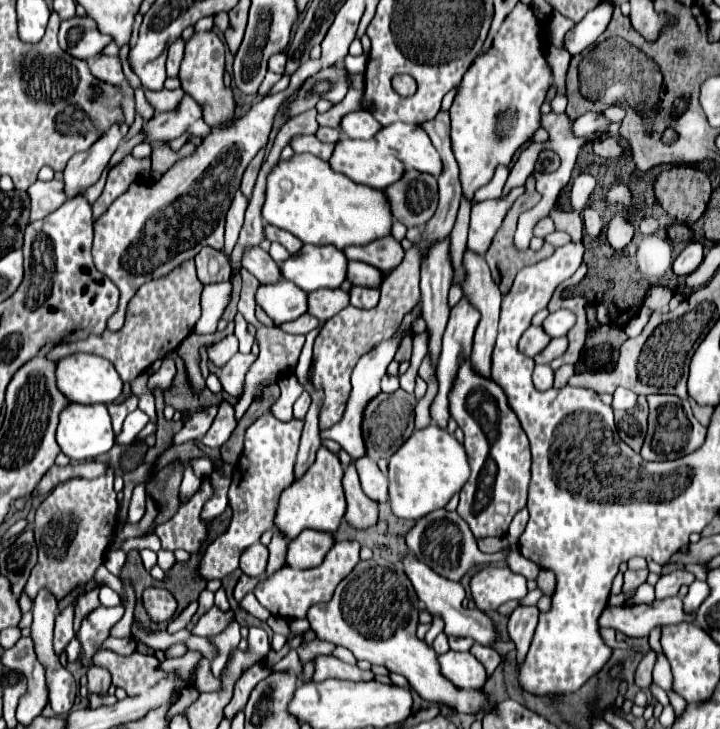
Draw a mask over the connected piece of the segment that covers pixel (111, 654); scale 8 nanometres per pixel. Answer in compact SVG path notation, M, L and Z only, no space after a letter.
M100 649L94 655L94 665L106 667L112 675L112 683L116 687L126 689L130 697L144 693L148 687L168 675L156 669L158 663L160 661L156 655L120 655L112 649Z

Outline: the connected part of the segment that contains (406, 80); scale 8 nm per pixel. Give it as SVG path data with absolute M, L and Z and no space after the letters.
M396 75L392 79L392 87L398 95L414 95L416 91L416 81L410 75Z

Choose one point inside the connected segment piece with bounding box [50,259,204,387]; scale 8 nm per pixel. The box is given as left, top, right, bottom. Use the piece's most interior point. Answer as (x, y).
(163, 312)

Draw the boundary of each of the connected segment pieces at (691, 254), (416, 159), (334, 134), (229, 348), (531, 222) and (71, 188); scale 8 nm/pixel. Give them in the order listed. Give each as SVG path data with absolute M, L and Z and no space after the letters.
M696 240L691 241L674 260L672 264L673 272L679 277L685 277L696 270L703 258L703 245Z
M398 121L382 127L374 139L394 149L406 167L414 167L416 171L430 173L434 177L442 173L442 159L438 151L434 151L434 145L422 127Z
M320 127L314 135L320 141L326 141L326 143L336 143L340 139L340 131L338 129L330 129L330 127Z
M234 335L224 337L220 343L214 343L208 349L208 357L216 367L224 367L238 353L238 339Z
M530 209L530 211L524 211L518 219L518 231L514 235L514 245L518 249L528 249L528 243L530 239L534 237L534 227L536 223L546 217L550 213L550 209Z
M114 125L88 151L76 153L68 161L64 169L64 193L68 199L72 199L74 195L80 195L100 179L112 153L118 149L120 141L122 141L122 135L118 131L118 125Z

